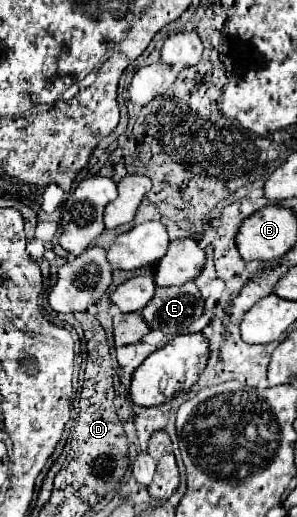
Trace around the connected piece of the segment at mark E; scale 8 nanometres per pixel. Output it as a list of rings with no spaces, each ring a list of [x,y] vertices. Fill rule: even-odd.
[[[185,282],[179,288],[157,288],[153,300],[143,308],[141,316],[151,330],[177,336],[185,334],[189,324],[193,324],[203,314],[203,304],[205,300],[201,298],[195,282]]]

